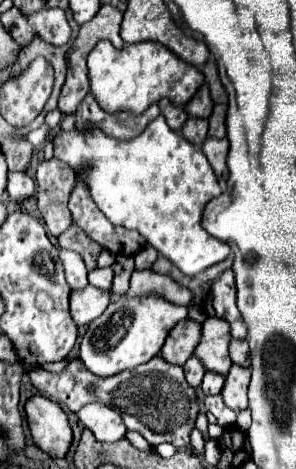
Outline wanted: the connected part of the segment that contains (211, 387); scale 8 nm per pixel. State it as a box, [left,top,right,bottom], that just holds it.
[202,372,224,394]

